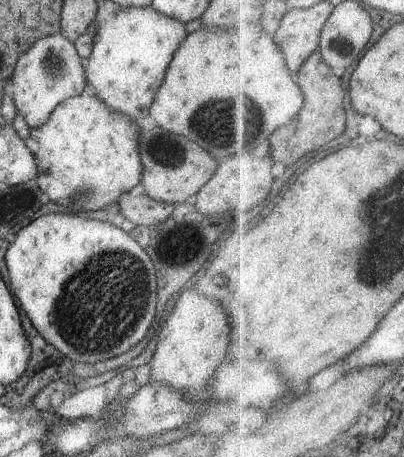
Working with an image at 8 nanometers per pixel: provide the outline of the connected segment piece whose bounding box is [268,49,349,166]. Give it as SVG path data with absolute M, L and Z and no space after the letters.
M318 49L309 59L306 64L300 69L300 72L297 75L298 82L303 86L304 92L307 94L307 100L306 100L306 105L302 109L302 112L299 114L298 117L295 118L294 121L292 121L290 124L283 126L282 130L280 130L280 134L276 134L276 150L270 150L272 146L269 146L268 149L269 151L273 154L276 154L274 156L276 162L281 162L284 164L288 164L288 166L292 166L292 162L300 162L300 158L308 158L308 154L312 154L312 150L320 150L320 146L326 146L326 144L330 144L332 140L336 140L336 138L340 138L346 130L348 130L348 121L349 121L349 116L348 116L348 111L346 108L346 88L342 86L344 82L342 82L342 77L338 78L336 74L334 74L334 67L330 66L326 59L323 57L323 51L321 49Z

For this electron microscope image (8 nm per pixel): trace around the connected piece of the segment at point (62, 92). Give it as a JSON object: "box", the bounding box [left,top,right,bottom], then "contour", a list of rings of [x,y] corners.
{"box":[8,33,87,129],"contour":[[[62,33],[48,35],[38,39],[20,55],[8,83],[17,114],[24,117],[31,129],[37,129],[44,126],[60,102],[82,94],[87,84],[85,60],[78,54],[73,41]]]}

